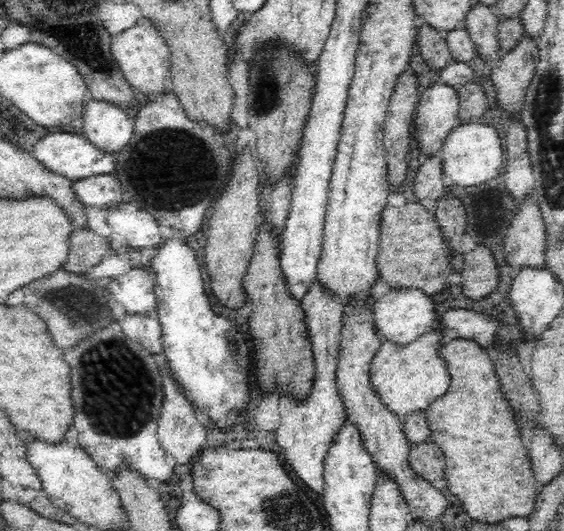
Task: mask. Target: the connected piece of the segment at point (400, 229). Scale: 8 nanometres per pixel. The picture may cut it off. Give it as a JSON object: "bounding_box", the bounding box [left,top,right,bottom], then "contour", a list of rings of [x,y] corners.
{"bounding_box":[377,201,458,294],"contour":[[[410,201],[404,206],[387,206],[379,222],[381,235],[377,250],[379,276],[390,288],[419,287],[426,294],[436,294],[448,286],[448,276],[458,272],[452,258],[456,253],[443,237],[436,215],[421,204]]]}

